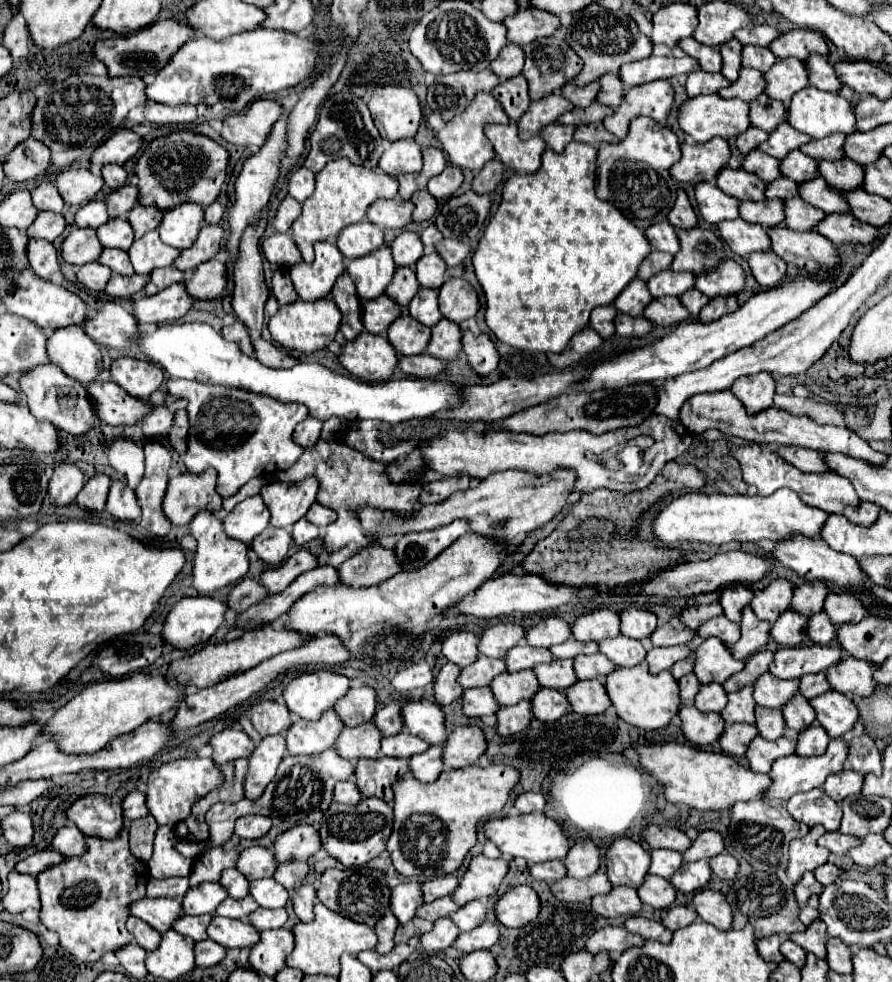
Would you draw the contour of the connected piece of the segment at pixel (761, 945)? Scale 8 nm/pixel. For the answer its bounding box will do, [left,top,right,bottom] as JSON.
[757,934,783,962]

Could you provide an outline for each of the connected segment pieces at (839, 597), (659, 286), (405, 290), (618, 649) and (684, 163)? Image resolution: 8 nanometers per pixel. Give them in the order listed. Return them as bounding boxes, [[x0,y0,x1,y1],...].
[[825,592,867,624],[647,270,695,298],[387,268,419,306],[599,636,645,666],[671,138,731,184]]

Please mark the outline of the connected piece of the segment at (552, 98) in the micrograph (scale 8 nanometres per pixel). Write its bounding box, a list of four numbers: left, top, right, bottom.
[519,92,573,140]

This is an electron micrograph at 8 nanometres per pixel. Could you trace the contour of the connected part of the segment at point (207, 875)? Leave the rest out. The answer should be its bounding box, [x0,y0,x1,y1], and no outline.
[189,846,239,888]

